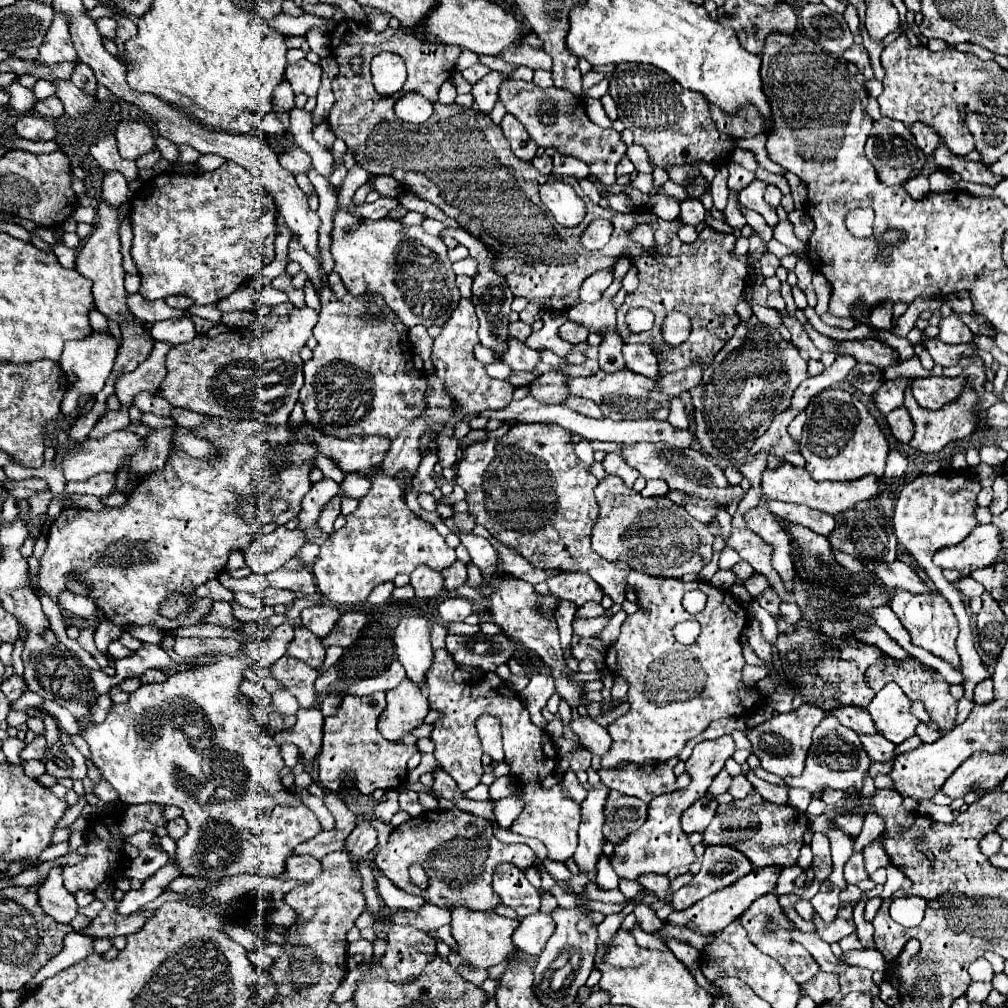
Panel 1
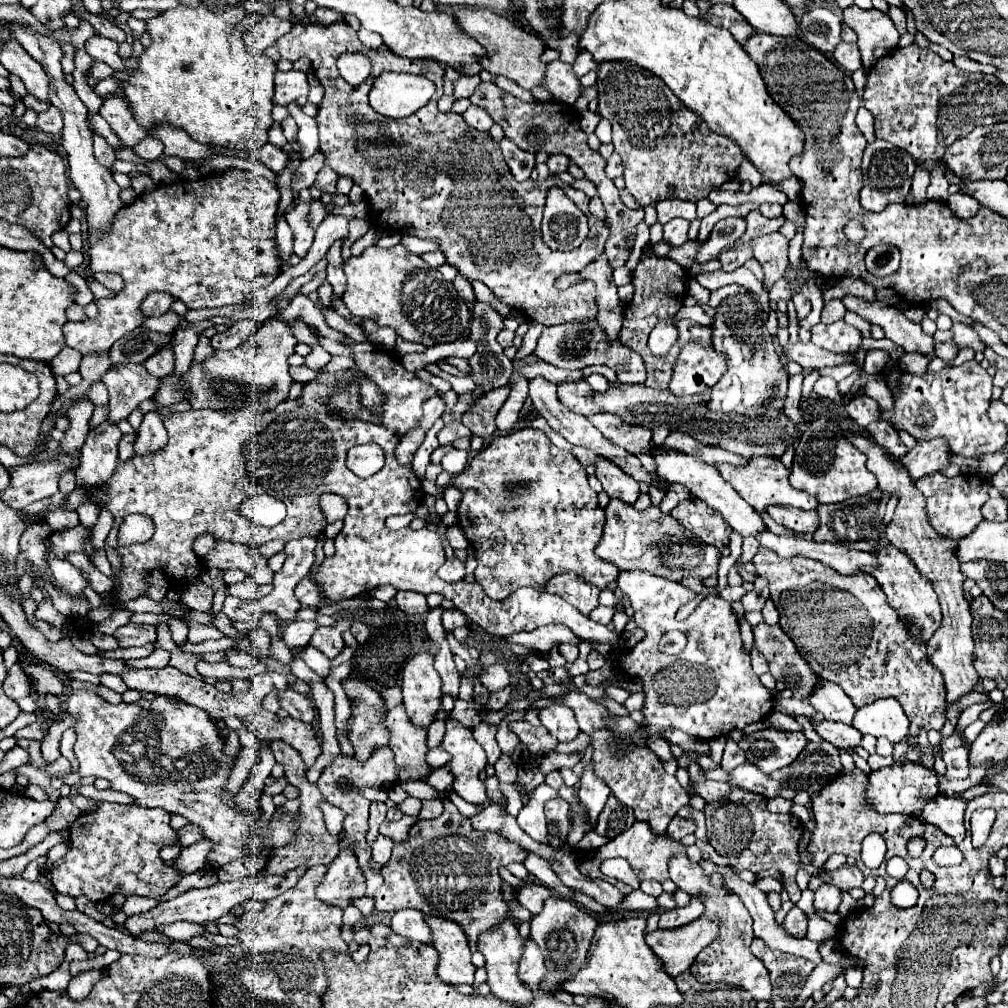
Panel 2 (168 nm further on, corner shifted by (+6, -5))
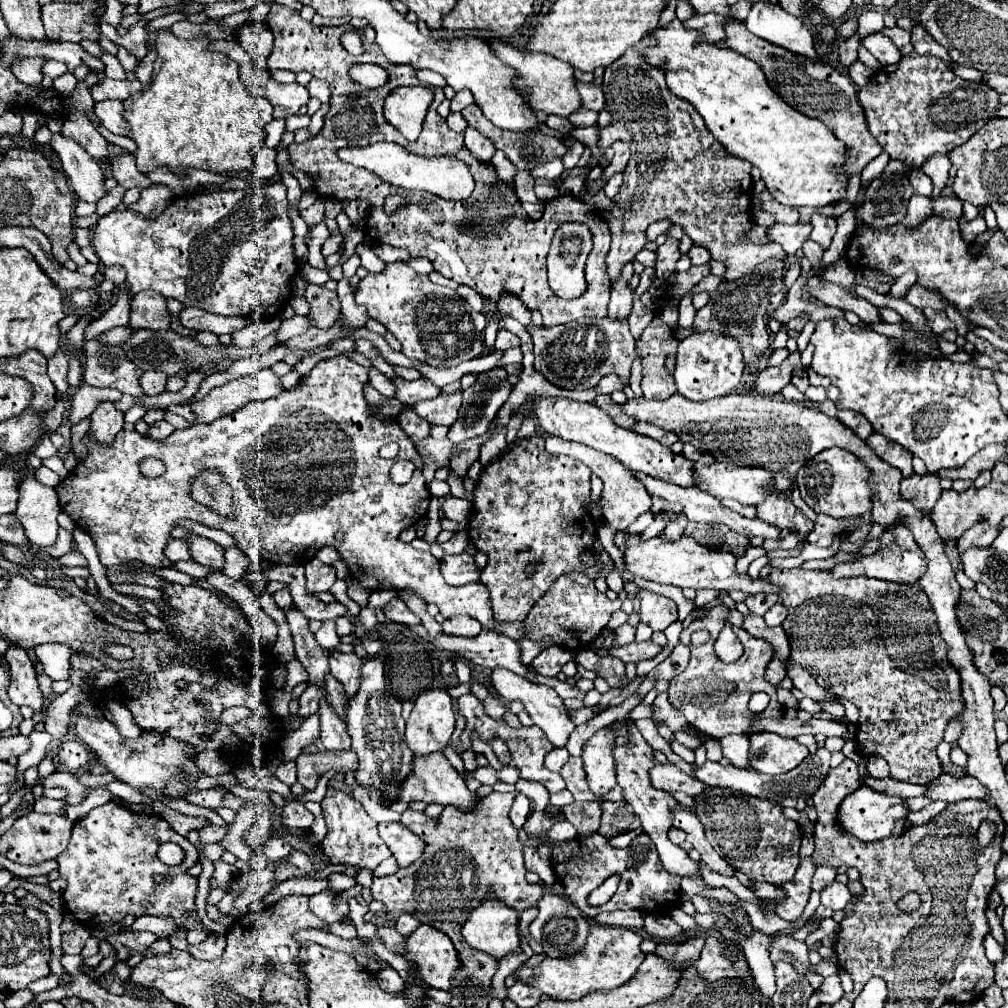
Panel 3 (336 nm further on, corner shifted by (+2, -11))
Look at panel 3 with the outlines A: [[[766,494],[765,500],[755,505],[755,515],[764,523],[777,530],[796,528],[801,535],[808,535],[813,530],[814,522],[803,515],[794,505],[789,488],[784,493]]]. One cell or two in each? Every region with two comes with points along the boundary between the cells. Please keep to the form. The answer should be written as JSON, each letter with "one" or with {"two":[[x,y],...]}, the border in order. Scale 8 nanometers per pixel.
{"A":"one"}

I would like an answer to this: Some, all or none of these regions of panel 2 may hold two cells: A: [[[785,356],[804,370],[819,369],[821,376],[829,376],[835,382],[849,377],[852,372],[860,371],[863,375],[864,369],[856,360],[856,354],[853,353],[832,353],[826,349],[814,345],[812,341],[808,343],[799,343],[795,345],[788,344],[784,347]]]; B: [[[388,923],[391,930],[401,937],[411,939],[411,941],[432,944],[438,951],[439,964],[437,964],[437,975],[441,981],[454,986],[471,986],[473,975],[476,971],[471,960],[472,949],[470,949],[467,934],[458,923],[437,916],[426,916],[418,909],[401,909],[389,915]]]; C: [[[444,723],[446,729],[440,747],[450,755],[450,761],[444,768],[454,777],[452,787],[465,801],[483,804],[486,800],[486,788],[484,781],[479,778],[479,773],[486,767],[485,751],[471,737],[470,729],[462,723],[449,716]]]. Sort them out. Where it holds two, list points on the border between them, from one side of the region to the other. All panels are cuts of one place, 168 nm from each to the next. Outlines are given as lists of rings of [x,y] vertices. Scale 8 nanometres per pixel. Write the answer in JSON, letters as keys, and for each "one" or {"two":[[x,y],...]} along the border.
{"A":{"two":[[857,363],[846,362],[844,364],[823,367],[820,370]]},"B":{"two":[[426,916],[425,920],[432,930],[432,943]]},"C":"one"}

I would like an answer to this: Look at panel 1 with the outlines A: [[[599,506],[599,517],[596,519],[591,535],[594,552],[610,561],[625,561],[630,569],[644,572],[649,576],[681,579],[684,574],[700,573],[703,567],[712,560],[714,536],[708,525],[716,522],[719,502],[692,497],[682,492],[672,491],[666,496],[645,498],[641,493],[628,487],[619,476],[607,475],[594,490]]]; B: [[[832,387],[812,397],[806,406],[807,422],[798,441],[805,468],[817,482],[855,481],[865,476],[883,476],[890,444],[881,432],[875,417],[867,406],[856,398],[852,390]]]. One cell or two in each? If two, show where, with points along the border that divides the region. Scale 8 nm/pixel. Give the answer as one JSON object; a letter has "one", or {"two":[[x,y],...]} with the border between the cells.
{"A":{"two":[[665,496],[680,505],[697,520],[707,525]]},"B":"one"}

